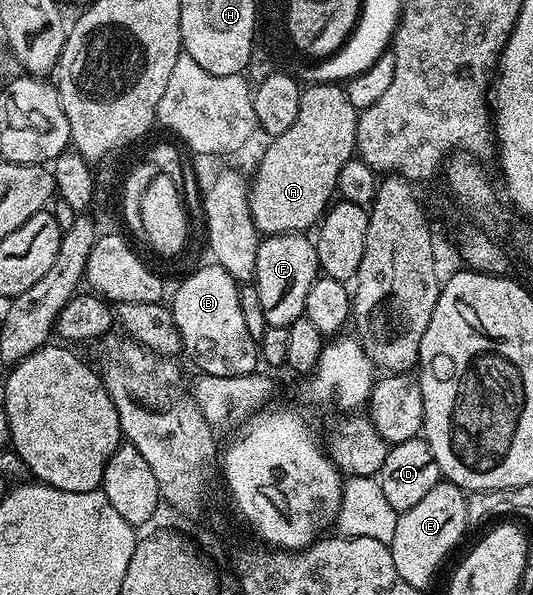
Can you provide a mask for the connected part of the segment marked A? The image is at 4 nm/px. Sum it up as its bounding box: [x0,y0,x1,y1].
[248,82,358,236]

